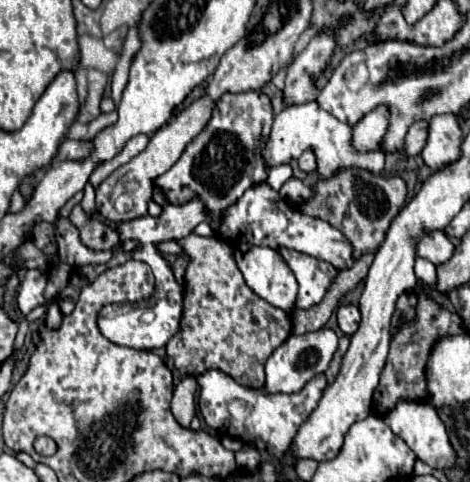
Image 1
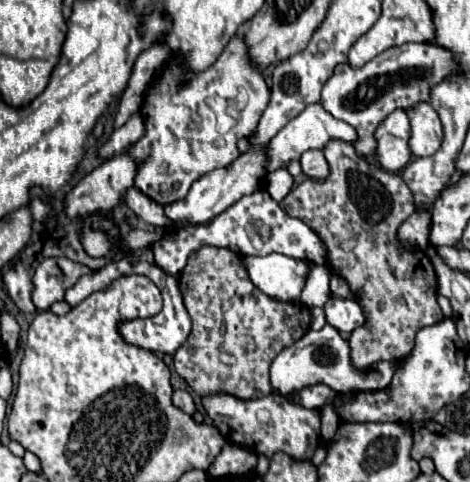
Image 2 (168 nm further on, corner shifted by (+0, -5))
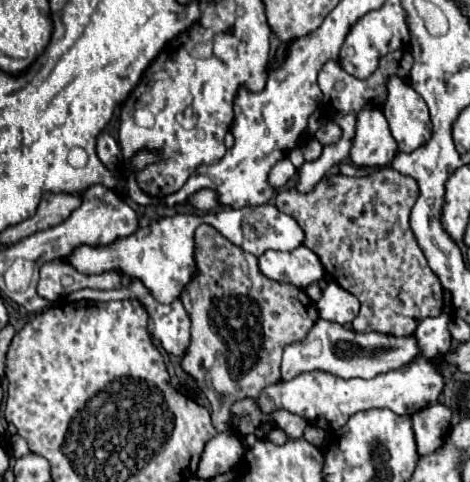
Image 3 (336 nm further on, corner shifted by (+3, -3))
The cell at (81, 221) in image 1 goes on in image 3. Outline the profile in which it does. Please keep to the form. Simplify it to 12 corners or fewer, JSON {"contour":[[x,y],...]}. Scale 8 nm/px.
{"contour":[[215,228],[195,230],[181,368],[229,408],[279,382],[319,318]]}

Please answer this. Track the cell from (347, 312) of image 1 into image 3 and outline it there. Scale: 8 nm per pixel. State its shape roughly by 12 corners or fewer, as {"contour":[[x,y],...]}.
{"contour":[[329,282],[317,308],[323,320],[347,326],[359,300]]}

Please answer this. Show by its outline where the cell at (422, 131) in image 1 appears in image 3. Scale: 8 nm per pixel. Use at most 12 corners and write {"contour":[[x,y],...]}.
{"contour":[[379,108],[359,112],[351,160],[385,168],[397,156]]}

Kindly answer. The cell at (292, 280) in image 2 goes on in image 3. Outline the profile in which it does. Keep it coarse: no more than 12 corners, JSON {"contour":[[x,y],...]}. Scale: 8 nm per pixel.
{"contour":[[307,246],[267,250],[259,270],[301,290],[325,276]]}

